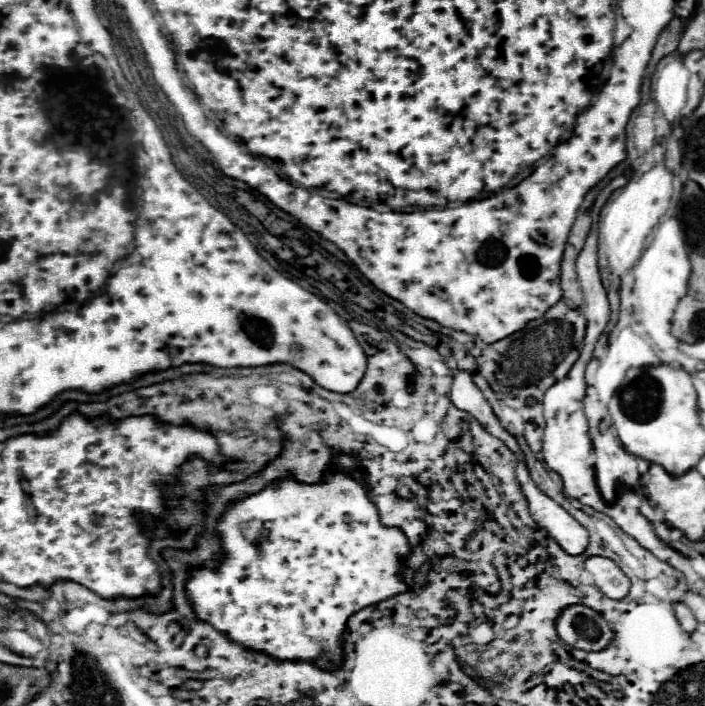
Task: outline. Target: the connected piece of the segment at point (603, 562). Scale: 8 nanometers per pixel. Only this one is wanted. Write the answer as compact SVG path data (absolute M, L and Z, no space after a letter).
M590 557L586 561L586 569L594 575L596 587L610 599L624 599L630 591L630 579L622 573L622 569L606 557Z

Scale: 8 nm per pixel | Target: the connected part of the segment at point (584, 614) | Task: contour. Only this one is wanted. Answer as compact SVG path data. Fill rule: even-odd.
M572 605L562 611L556 621L556 631L566 645L582 651L604 651L614 639L608 621L584 605Z

